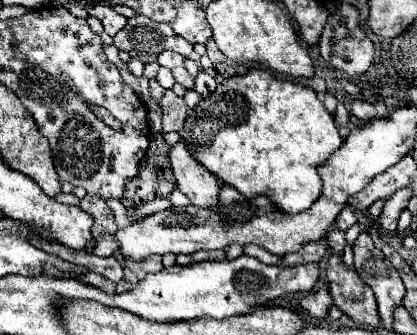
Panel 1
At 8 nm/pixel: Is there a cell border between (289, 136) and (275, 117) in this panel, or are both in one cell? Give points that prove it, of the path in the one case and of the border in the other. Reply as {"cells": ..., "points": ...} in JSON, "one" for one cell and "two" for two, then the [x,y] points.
{"cells":"one","points":[[281,129]]}

